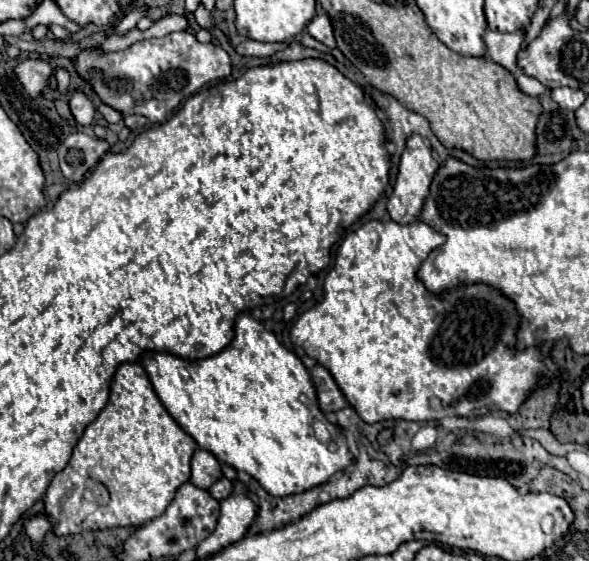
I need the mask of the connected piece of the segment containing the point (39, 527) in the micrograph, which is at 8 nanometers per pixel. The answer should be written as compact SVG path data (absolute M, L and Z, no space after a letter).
M32 516L26 524L26 534L34 544L40 544L48 530L50 530L50 522L44 516Z

